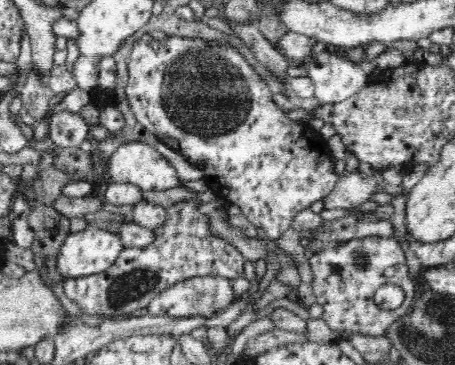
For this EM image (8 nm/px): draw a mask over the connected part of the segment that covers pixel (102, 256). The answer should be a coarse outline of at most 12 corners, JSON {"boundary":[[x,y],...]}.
{"boundary":[[88,225],[61,244],[62,281],[102,273],[123,248],[117,233]]}

